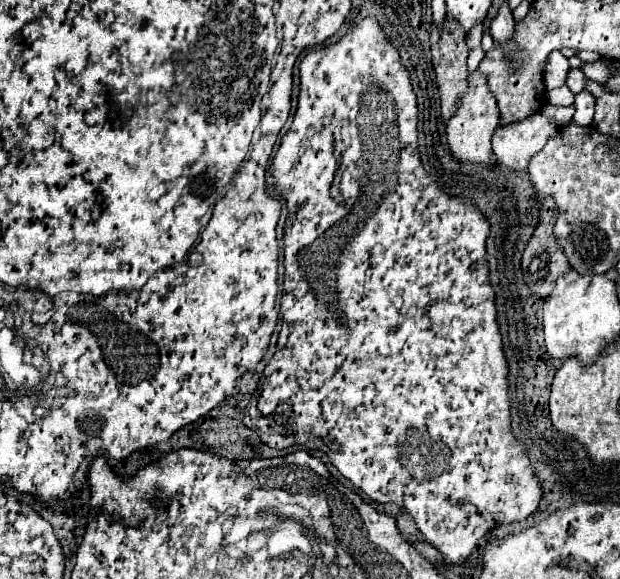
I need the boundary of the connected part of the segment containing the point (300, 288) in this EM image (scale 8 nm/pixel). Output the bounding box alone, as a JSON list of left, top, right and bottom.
[246,17,544,563]

